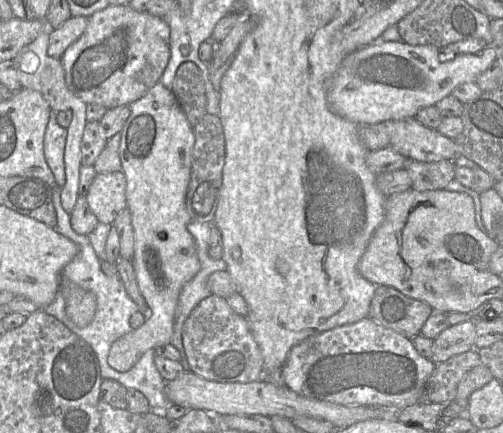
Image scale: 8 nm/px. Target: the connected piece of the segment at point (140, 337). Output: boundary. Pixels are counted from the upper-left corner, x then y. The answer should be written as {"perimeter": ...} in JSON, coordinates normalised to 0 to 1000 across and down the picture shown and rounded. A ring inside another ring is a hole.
{"perimeter":[[[318,187],[282,226],[260,238],[258,254],[260,263],[241,307],[235,353],[252,416],[252,480],[260,492],[266,529],[266,594],[260,603],[276,670],[288,688],[296,716],[294,734],[280,755],[233,783],[219,804],[215,838],[237,859],[256,857],[296,806],[340,790],[358,674],[400,619],[386,547],[372,529],[380,513],[370,480],[370,450],[380,409],[382,353],[388,330],[386,296],[358,247],[344,210]]]}

